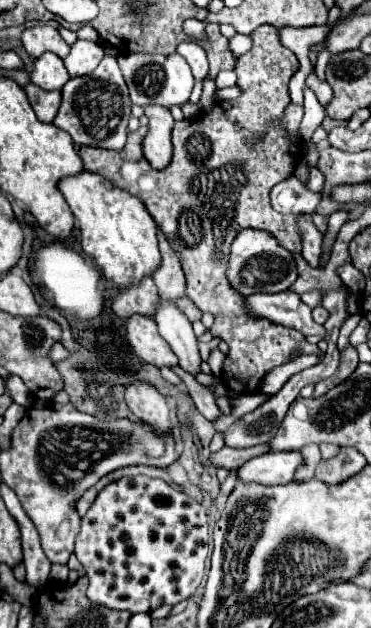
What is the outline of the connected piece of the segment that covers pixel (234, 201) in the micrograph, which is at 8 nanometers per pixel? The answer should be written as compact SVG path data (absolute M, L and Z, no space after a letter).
M273 26L257 28L251 34L251 40L251 50L235 64L241 96L237 100L219 102L217 108L221 108L223 114L207 110L195 120L175 122L171 132L173 160L165 170L151 168L143 158L141 142L147 132L145 126L131 132L125 148L117 152L77 146L85 170L95 172L113 186L137 196L173 246L187 278L189 300L203 312L215 316L211 334L229 344L229 354L223 364L223 380L229 384L229 390L233 388L241 394L259 392L257 388L265 374L275 366L287 364L295 348L301 348L303 354L319 352L305 342L303 332L249 314L245 310L245 296L237 294L225 278L229 246L245 228L271 232L281 246L289 246L291 252L301 252L301 232L293 220L297 216L275 212L269 204L269 192L275 184L293 174L297 158L303 154L303 142L293 140L283 124L261 124L281 120L291 102L289 80L297 72L299 60L291 50L281 46L277 28Z

